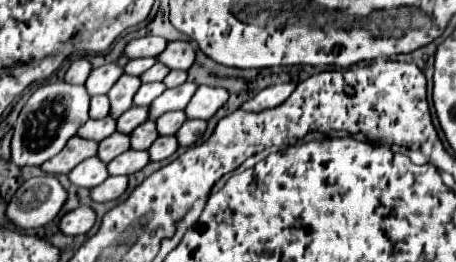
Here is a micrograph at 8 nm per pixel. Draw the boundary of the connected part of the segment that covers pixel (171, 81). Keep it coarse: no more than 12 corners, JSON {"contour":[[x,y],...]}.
{"contour":[[169,71],[163,79],[167,89],[179,87],[187,79],[185,71]]}

